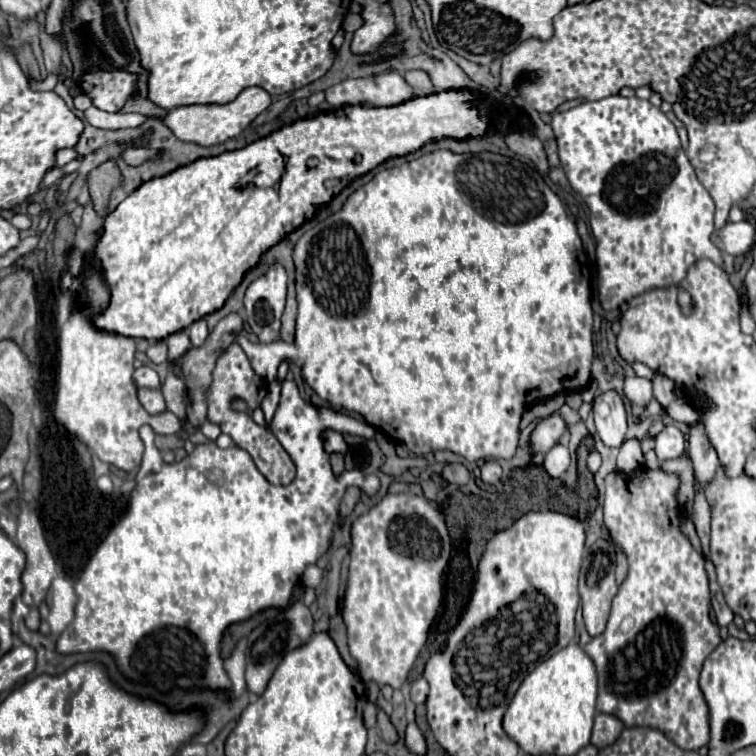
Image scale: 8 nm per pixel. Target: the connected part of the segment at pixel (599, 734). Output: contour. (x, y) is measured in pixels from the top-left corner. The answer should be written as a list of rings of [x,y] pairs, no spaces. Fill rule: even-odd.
[[[597,712],[595,716],[595,722],[593,722],[593,734],[591,734],[591,744],[597,746],[597,748],[605,748],[605,746],[611,746],[617,736],[621,734],[623,730],[623,722],[617,720],[615,716],[611,714],[601,714]]]

